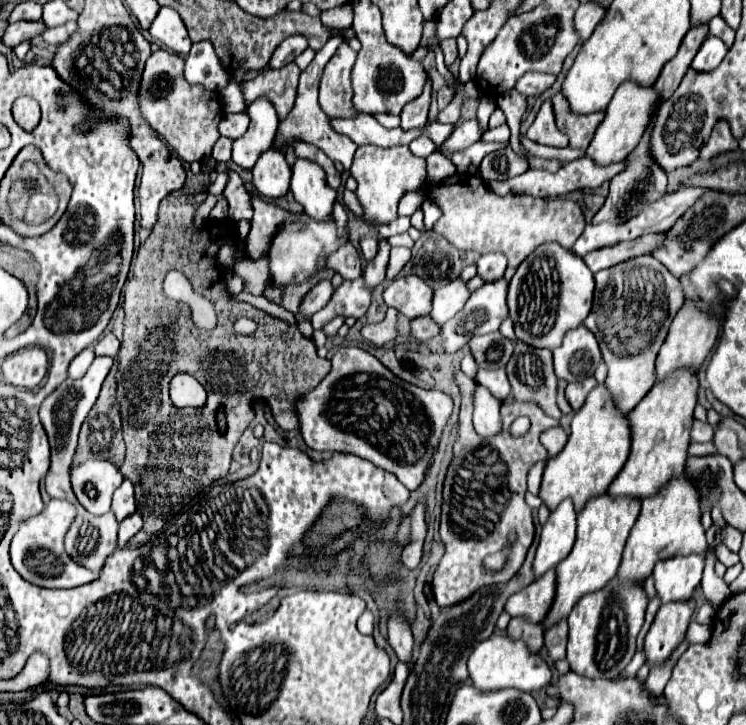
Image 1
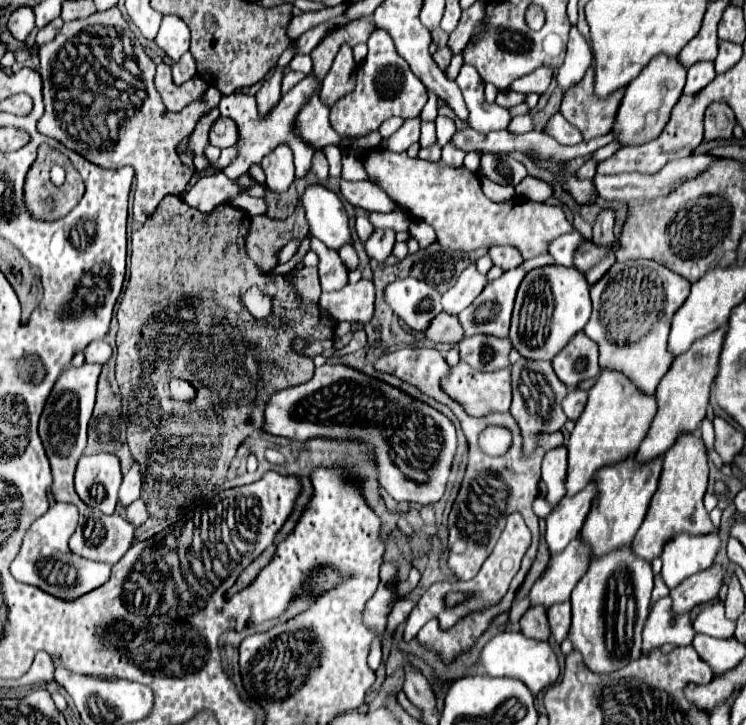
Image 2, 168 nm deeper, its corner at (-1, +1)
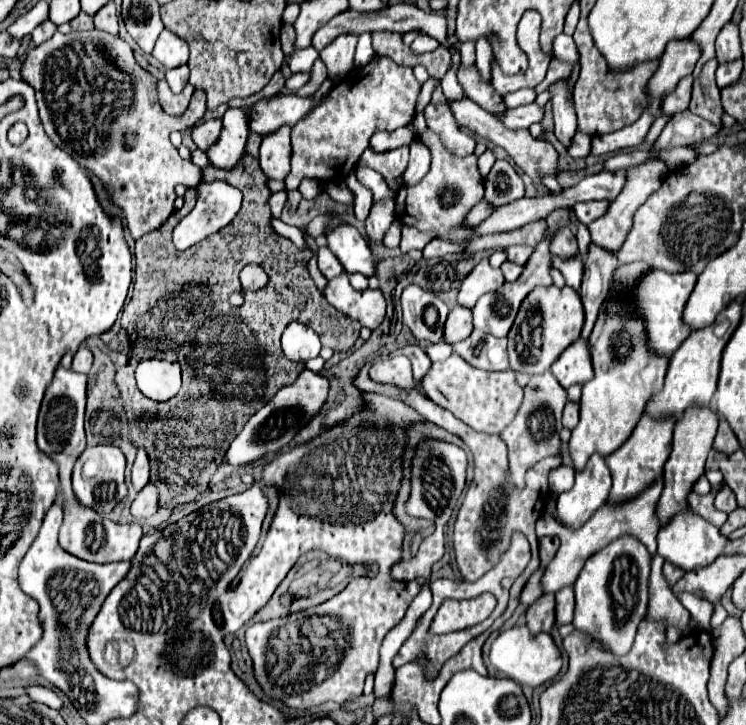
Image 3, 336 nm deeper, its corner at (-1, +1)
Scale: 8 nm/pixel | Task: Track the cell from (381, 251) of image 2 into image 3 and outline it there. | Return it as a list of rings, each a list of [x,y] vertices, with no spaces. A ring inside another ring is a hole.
[[[373,201],[373,207],[369,211],[369,217],[365,221],[367,235],[371,241],[381,241],[383,233],[389,229],[389,225],[395,221],[395,201]]]

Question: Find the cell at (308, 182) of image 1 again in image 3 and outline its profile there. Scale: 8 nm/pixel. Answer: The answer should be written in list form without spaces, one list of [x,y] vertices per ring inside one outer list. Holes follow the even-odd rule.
[[[343,223],[337,229],[327,231],[327,241],[345,273],[361,273],[365,277],[375,275],[375,255],[355,227]]]

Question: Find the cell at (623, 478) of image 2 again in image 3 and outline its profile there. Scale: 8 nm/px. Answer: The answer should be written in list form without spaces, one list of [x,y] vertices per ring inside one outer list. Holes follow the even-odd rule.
[[[643,413],[631,437],[627,439],[627,443],[605,457],[613,475],[613,487],[607,499],[609,503],[621,503],[625,499],[639,495],[663,475],[663,465],[671,451],[671,437],[673,437],[675,421],[677,419],[665,419],[665,423],[657,423],[657,419],[649,419],[649,415]]]

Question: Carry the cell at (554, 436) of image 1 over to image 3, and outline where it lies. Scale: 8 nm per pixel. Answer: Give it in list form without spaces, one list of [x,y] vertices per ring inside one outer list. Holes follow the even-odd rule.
[[[561,465],[557,469],[553,469],[549,473],[549,487],[553,495],[559,495],[563,491],[569,491],[573,487],[573,479],[575,479],[575,471],[567,465]]]

